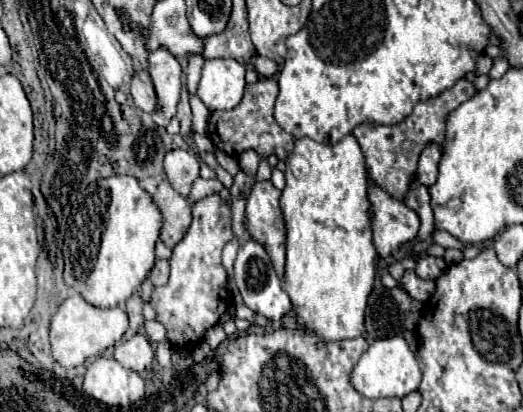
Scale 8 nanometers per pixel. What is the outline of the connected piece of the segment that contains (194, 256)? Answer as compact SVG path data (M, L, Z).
M202 198L192 204L192 224L172 250L170 280L166 286L154 288L152 308L156 310L156 320L166 326L172 346L194 348L202 340L202 334L228 310L228 280L220 254L224 244L232 238L232 232L226 228L228 218L222 212L230 212L228 206L222 206L222 198Z

